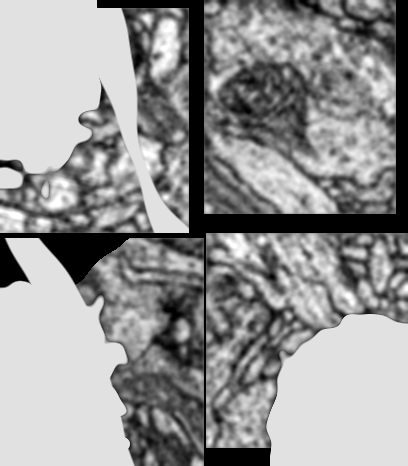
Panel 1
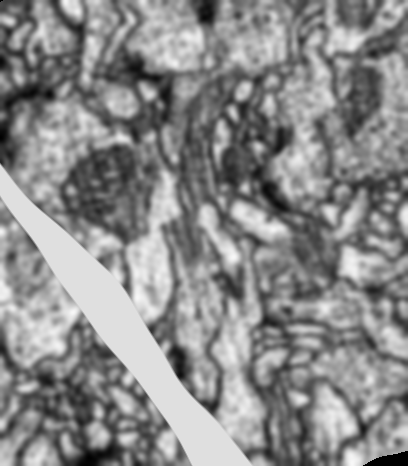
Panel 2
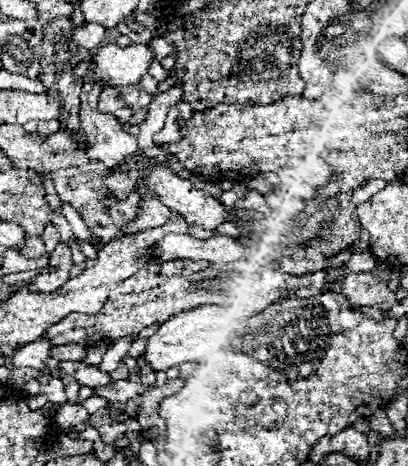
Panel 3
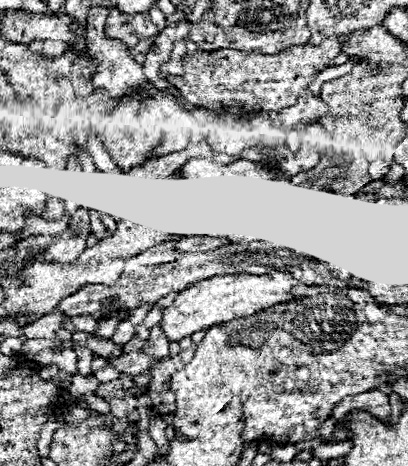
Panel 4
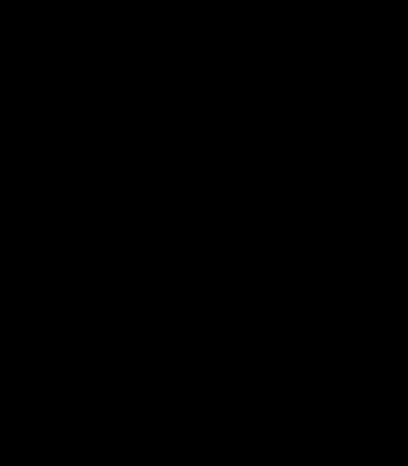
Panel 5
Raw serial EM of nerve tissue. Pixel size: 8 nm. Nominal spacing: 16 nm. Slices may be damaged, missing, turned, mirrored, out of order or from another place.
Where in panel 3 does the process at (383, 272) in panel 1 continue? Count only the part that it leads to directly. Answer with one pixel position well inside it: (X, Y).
(87, 376)

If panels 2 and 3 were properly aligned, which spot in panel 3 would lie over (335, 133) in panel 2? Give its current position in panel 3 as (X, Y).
(237, 89)

